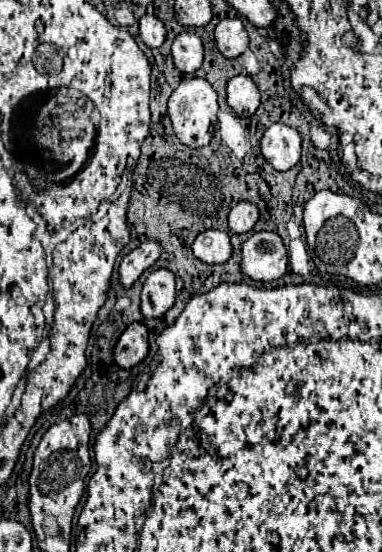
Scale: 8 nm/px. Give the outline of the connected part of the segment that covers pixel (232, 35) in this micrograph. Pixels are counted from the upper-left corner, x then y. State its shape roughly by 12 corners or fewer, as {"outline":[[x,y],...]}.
{"outline":[[241,19],[219,21],[215,45],[229,59],[243,55],[249,37]]}

